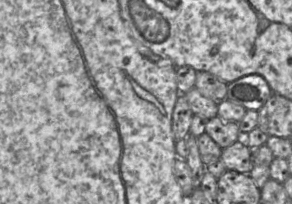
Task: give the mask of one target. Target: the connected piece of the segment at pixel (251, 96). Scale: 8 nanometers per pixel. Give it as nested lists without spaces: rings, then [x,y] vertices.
[[[247,75],[227,84],[226,99],[246,110],[260,110],[271,95],[269,84],[260,75]]]

